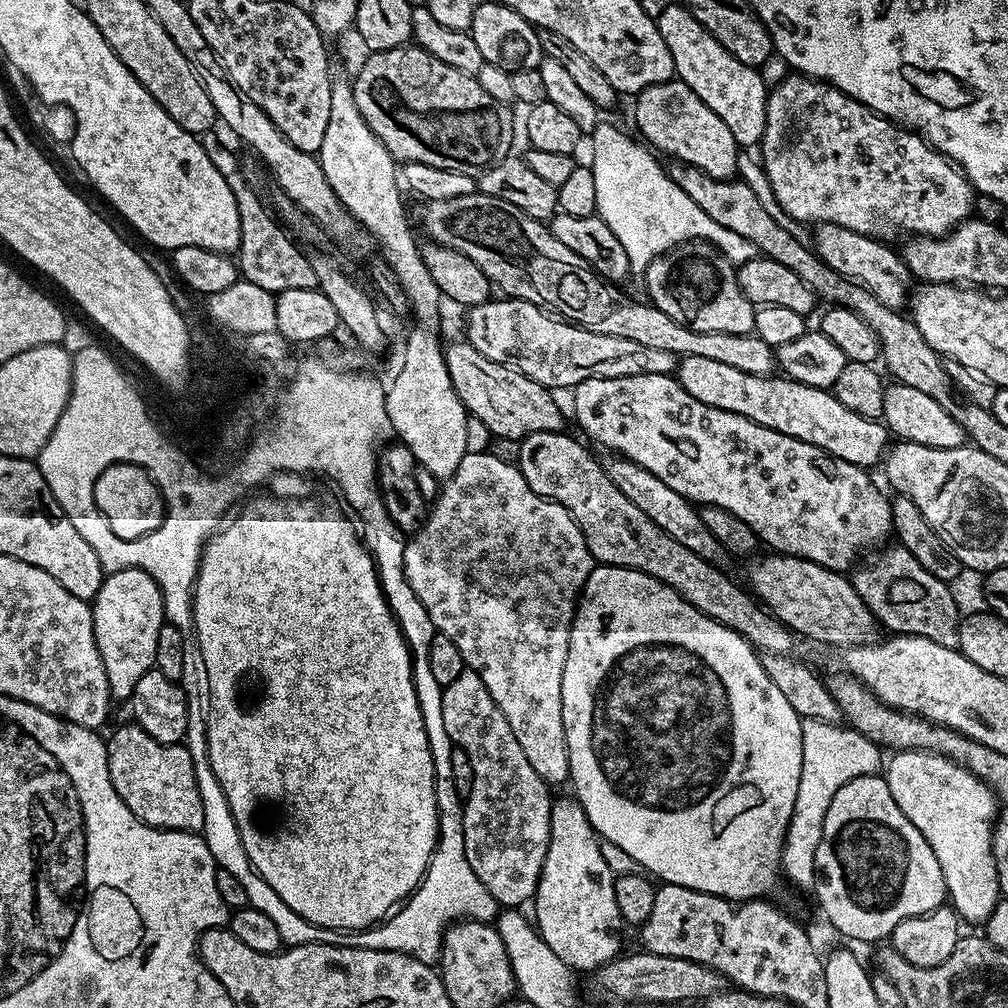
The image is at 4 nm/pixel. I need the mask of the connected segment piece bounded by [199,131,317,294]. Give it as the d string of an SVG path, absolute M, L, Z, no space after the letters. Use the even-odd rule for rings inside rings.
M215 131L205 132L199 137L199 142L206 150L206 158L210 158L210 162L214 162L218 174L222 174L222 178L226 178L226 186L230 186L230 194L234 194L234 202L238 206L238 218L240 219L239 275L243 279L254 282L254 286L262 286L262 290L273 294L279 294L286 290L316 288L314 269L310 266L308 254L305 251L300 252L299 246L301 247L301 245L281 227L270 212L268 214L264 209L263 204L248 185L243 170L240 169L239 158L216 135Z

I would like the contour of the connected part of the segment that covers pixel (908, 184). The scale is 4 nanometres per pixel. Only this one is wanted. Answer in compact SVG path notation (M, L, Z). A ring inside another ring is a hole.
M792 74L789 80L782 81L777 88L773 87L769 91L766 102L766 130L760 139L758 151L760 151L760 160L764 163L764 176L768 179L769 186L772 187L772 196L776 199L777 206L790 219L797 220L800 224L812 224L811 226L837 224L846 230L865 234L884 234L880 232L888 232L891 228L909 228L913 237L934 236L939 238L954 231L974 212L974 189L969 184L968 177L948 157L943 156L937 148L933 148L916 132L893 124L884 116L879 116L877 112L870 110L862 102L850 98L845 92L835 88L834 85L825 84L822 80L814 80L803 74Z

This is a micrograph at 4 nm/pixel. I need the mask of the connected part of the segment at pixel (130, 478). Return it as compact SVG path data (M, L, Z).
M113 458L98 466L92 485L89 485L89 495L98 514L106 518L109 530L114 530L120 540L137 540L158 530L168 513L166 500L162 498L158 485L156 474L149 464L139 464L135 458Z

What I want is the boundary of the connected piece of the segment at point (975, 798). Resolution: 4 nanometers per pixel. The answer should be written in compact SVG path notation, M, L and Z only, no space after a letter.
M930 751L896 752L893 760L886 764L886 779L890 786L890 794L894 794L894 802L898 802L898 810L918 826L918 834L926 838L930 850L934 850L934 858L938 858L938 866L942 866L942 878L946 882L947 899L965 925L983 925L990 918L994 906L1002 899L998 870L992 853L992 825L998 815L996 793L981 782L977 776L970 774L962 766L945 756Z

